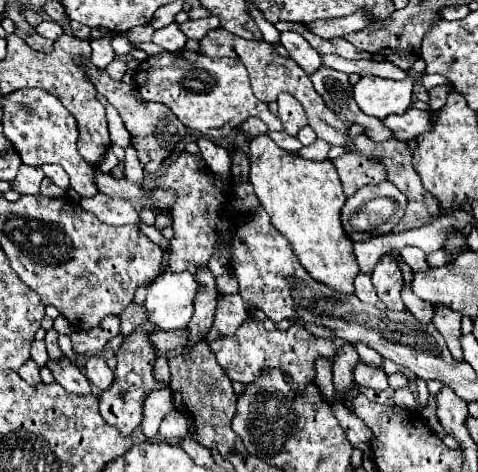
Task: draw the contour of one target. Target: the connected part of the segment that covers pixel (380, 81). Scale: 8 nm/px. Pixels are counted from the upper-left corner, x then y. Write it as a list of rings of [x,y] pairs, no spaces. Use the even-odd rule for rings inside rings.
[[[361,76],[361,80],[353,86],[353,98],[367,116],[383,120],[389,114],[401,114],[409,110],[415,81],[413,76],[407,76],[401,82],[379,76]]]

